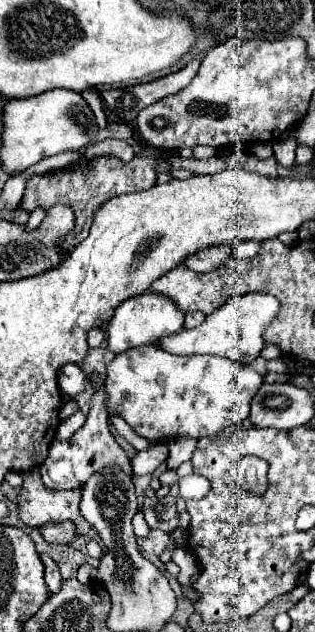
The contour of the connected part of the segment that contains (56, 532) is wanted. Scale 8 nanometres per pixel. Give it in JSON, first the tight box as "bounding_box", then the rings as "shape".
{"bounding_box":[39,522,75,544],"shape":[[[55,522],[55,524],[45,524],[39,528],[43,540],[55,542],[55,544],[69,544],[75,538],[75,526],[69,522]]]}

